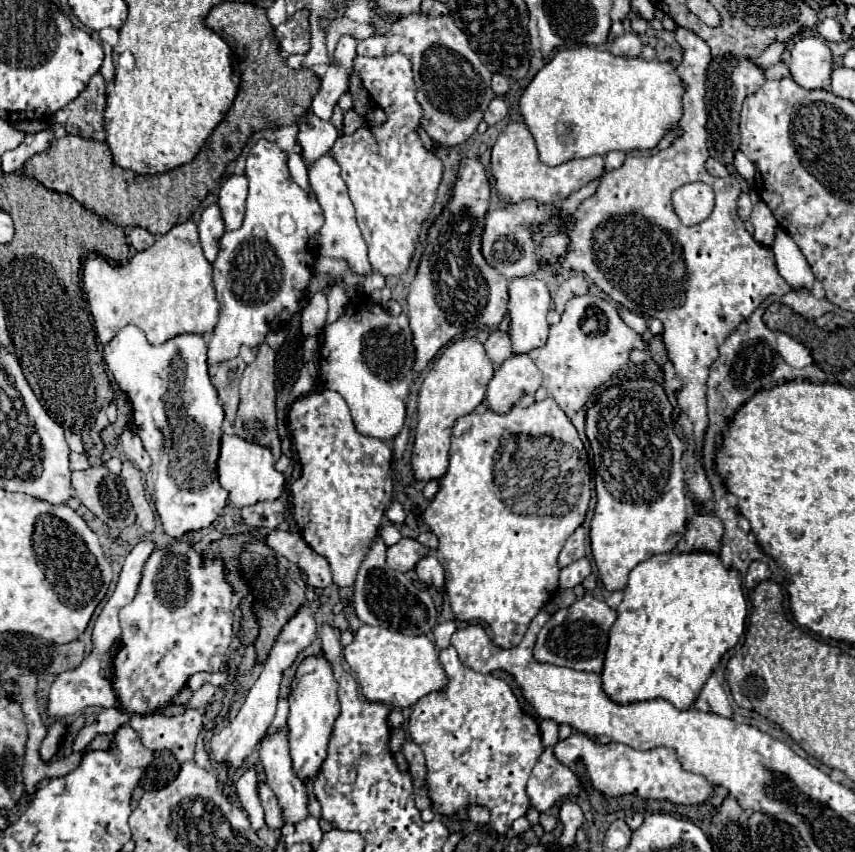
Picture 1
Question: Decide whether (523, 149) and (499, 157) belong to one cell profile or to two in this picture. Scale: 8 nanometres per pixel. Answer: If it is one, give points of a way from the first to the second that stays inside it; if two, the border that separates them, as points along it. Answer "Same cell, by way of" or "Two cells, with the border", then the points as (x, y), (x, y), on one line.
Same cell, by way of (510, 147)

